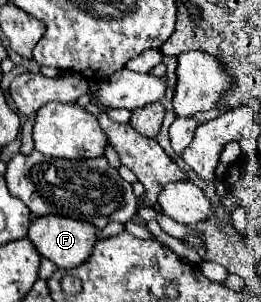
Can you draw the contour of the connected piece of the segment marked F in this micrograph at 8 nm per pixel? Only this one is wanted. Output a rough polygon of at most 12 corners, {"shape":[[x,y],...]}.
{"shape":[[57,214],[33,218],[27,238],[59,268],[87,260],[97,228]]}

